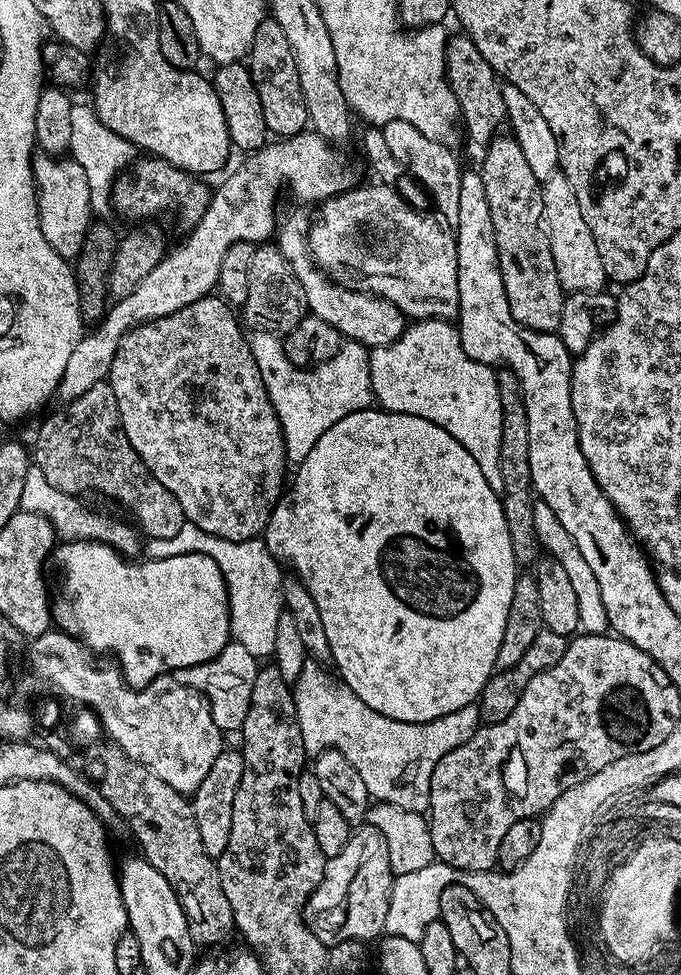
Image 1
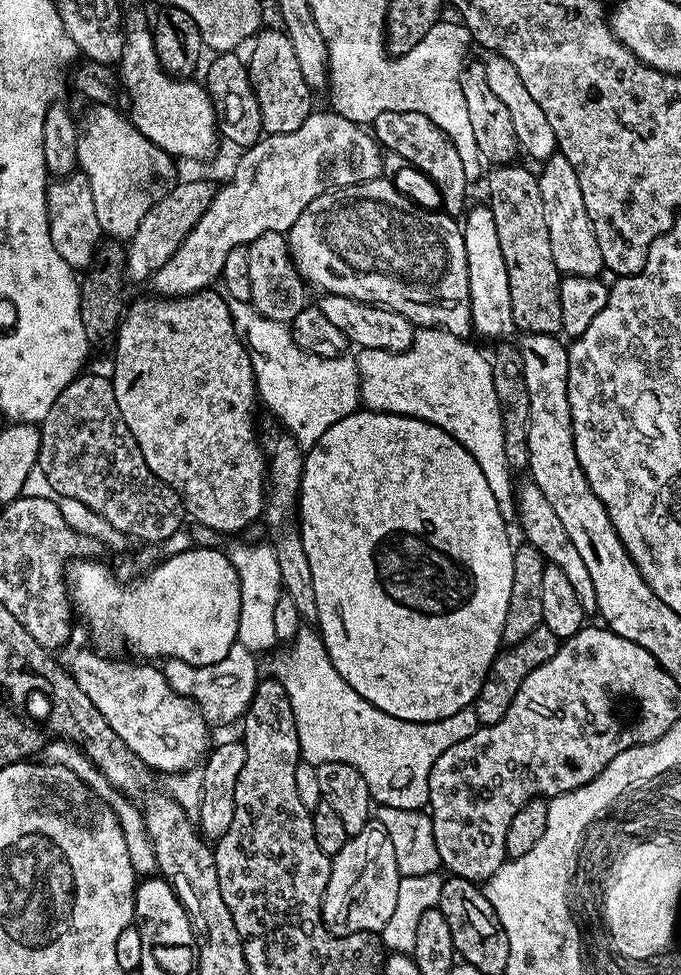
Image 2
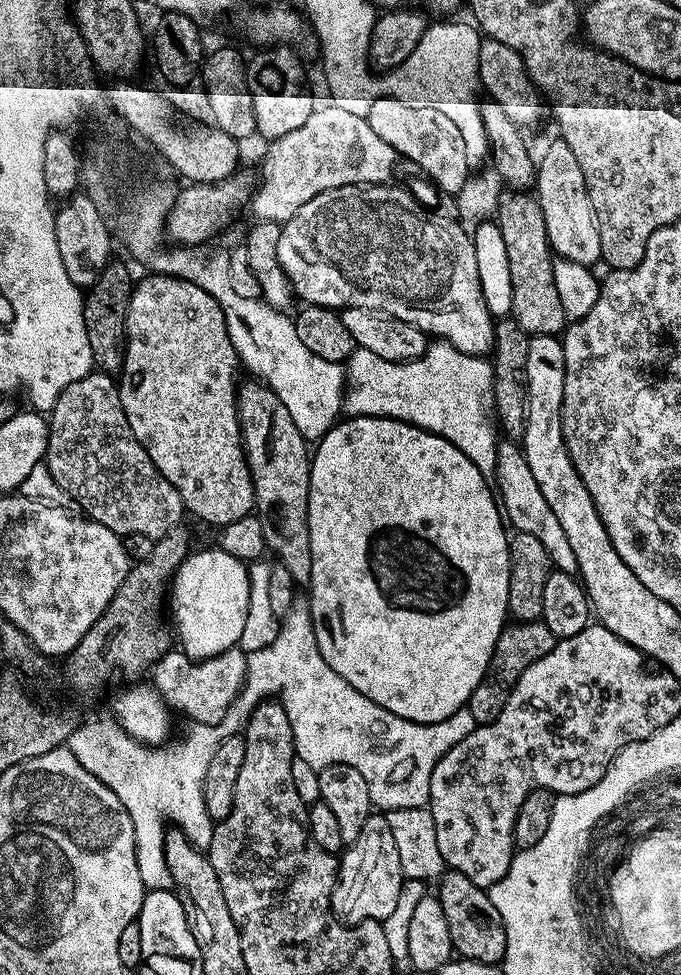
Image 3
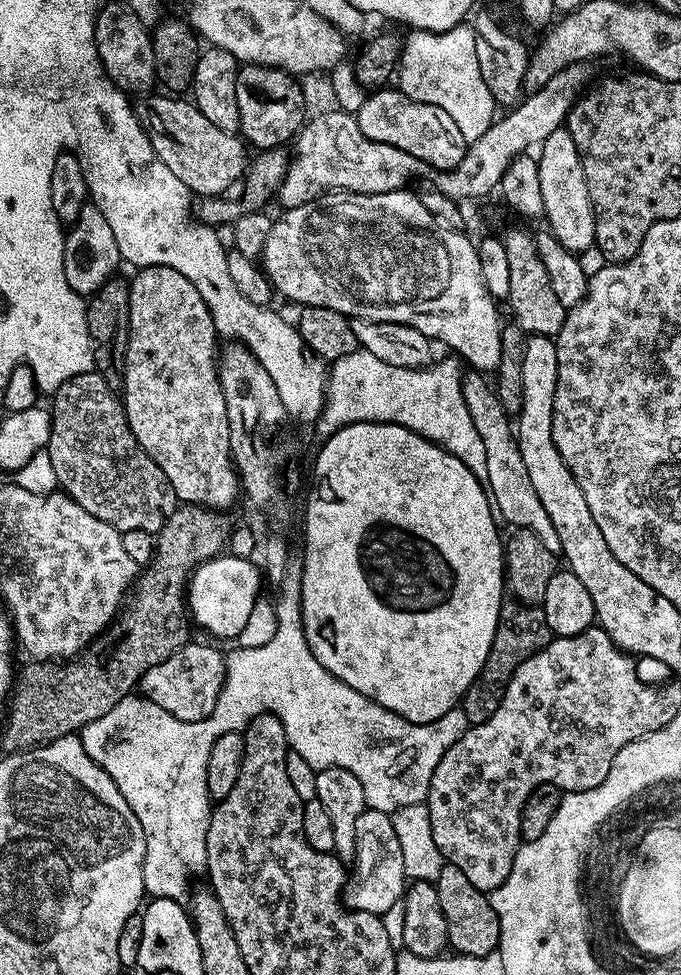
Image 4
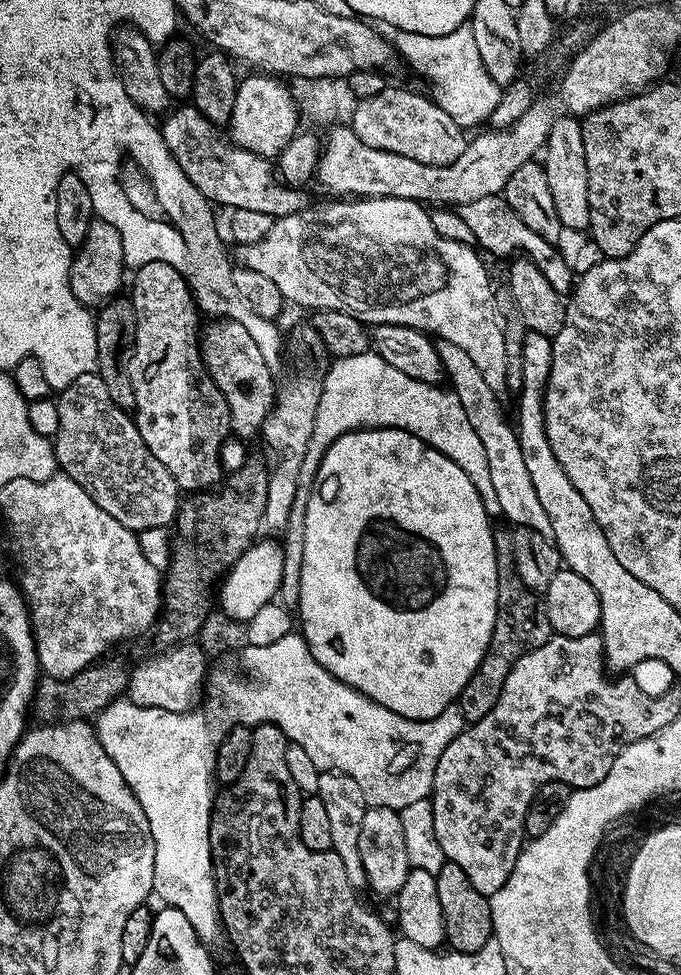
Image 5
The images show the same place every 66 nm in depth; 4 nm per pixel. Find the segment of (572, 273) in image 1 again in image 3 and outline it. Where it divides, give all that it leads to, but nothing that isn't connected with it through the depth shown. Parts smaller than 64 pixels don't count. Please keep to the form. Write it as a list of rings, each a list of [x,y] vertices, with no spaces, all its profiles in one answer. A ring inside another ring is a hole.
[[[562,139],[553,140],[553,144],[538,156],[534,185],[534,195],[540,202],[542,218],[546,218],[548,241],[559,259],[592,266],[595,260],[601,259],[600,239],[594,206],[590,206],[590,194],[586,190],[586,178],[582,178],[578,158],[574,158],[570,146],[566,146]]]

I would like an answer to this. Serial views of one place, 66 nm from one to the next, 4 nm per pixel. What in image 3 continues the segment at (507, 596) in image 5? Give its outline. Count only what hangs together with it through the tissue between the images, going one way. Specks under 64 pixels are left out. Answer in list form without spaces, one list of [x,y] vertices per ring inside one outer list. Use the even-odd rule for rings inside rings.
[[[541,619],[505,623],[494,646],[494,654],[486,666],[486,674],[482,682],[478,682],[474,694],[470,694],[466,705],[470,714],[474,714],[477,725],[494,722],[498,714],[502,714],[518,678],[522,678],[522,674],[526,674],[527,668],[534,666],[538,658],[550,654],[550,650],[554,650],[557,639],[558,637],[550,630],[550,626],[546,626]]]

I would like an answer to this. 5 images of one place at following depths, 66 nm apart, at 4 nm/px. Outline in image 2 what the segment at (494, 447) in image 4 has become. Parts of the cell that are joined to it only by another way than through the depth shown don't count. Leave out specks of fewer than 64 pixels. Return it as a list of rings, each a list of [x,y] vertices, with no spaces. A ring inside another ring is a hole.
[[[525,482],[521,488],[519,485],[515,489],[515,493],[516,519],[518,528],[524,531],[523,539],[527,543],[534,545],[544,555],[547,563],[558,566],[558,570],[562,570],[562,574],[566,574],[566,579],[571,582],[578,594],[578,602],[582,602],[584,613],[595,613],[596,595],[594,594],[594,581],[586,570],[586,562],[583,560],[582,554],[578,554],[578,549],[574,546],[574,542],[570,542],[570,534],[566,534],[566,526],[562,526],[558,513],[550,507],[546,494],[542,494],[542,490],[538,490],[538,486],[531,482]]]

